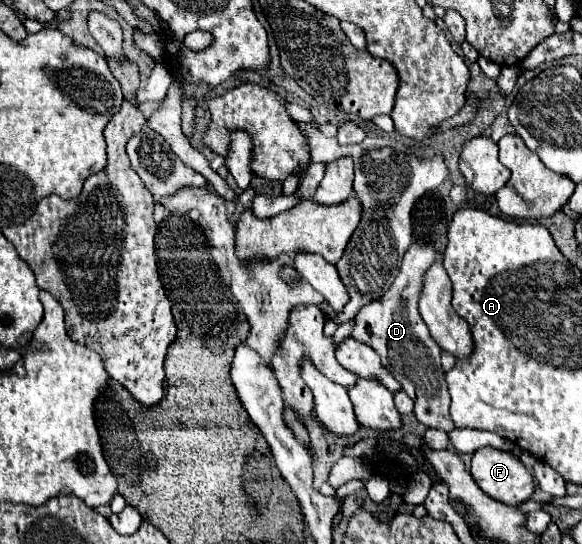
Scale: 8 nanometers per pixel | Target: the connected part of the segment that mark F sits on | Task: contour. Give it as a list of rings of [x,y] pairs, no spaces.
[[[479,448],[473,454],[469,472],[471,472],[473,480],[477,482],[477,486],[487,496],[491,496],[503,504],[517,506],[521,502],[527,502],[535,492],[535,478],[531,474],[531,470],[525,468],[523,462],[519,458],[515,458],[511,452],[503,452],[503,450],[495,450],[495,448]]]

